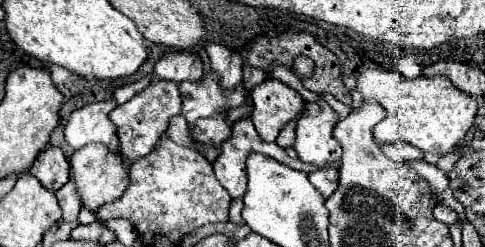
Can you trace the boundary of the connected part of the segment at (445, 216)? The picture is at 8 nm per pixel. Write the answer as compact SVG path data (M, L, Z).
M437 204L437 206L435 206L433 216L435 216L439 222L447 224L447 226L451 226L451 224L455 224L455 222L459 220L459 214L457 214L453 208L447 208L447 206L443 206L443 204Z

